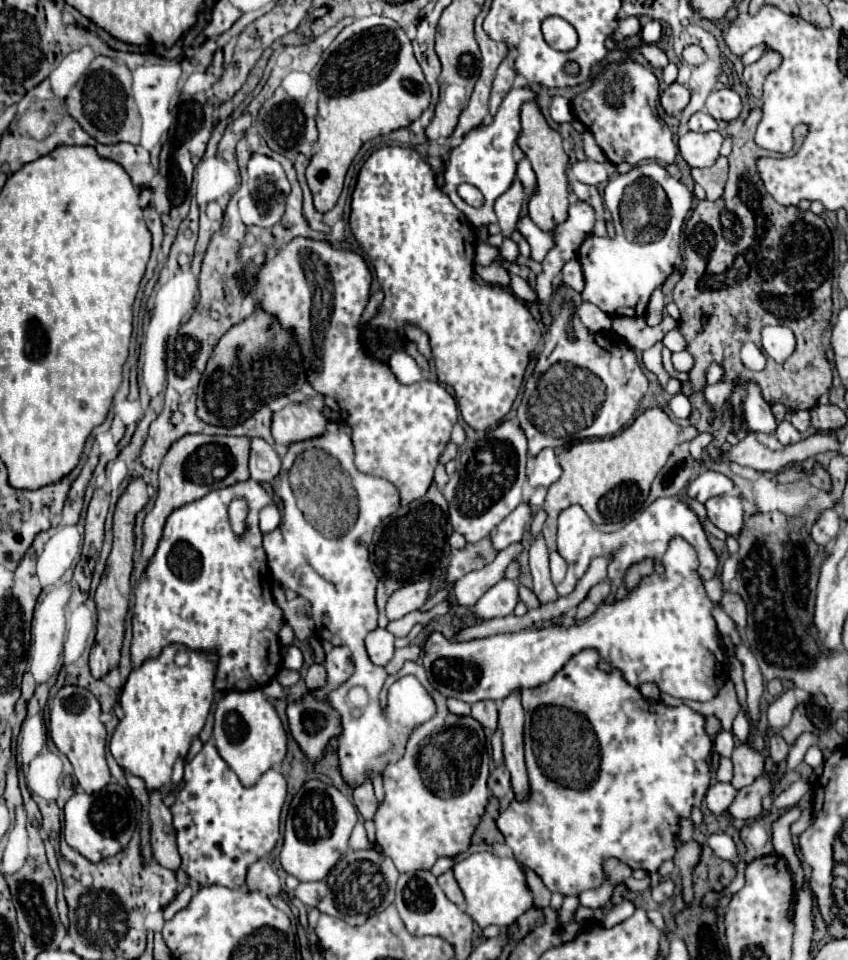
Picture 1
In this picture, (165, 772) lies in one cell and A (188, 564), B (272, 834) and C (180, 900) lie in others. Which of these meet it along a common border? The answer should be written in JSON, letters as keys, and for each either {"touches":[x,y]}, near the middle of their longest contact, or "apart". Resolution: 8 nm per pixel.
{"A":{"touches":[189,648]},"B":{"touches":[182,774]},"C":"apart"}

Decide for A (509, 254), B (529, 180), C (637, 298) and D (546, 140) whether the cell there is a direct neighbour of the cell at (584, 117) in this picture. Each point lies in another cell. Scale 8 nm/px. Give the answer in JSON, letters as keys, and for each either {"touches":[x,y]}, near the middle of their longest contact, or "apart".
{"A":"apart","B":"apart","C":{"touches":[651,161]},"D":"apart"}

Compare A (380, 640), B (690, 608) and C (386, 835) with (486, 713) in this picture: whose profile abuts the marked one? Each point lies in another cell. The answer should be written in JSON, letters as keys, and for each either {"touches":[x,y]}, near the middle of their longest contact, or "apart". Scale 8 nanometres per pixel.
{"A":"apart","B":{"touches":[485,699]},"C":{"touches":[476,721]}}

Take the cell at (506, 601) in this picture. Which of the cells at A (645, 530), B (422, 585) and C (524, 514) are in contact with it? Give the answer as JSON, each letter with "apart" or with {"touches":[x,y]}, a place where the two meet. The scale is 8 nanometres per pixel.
{"A":"apart","B":"apart","C":"apart"}

